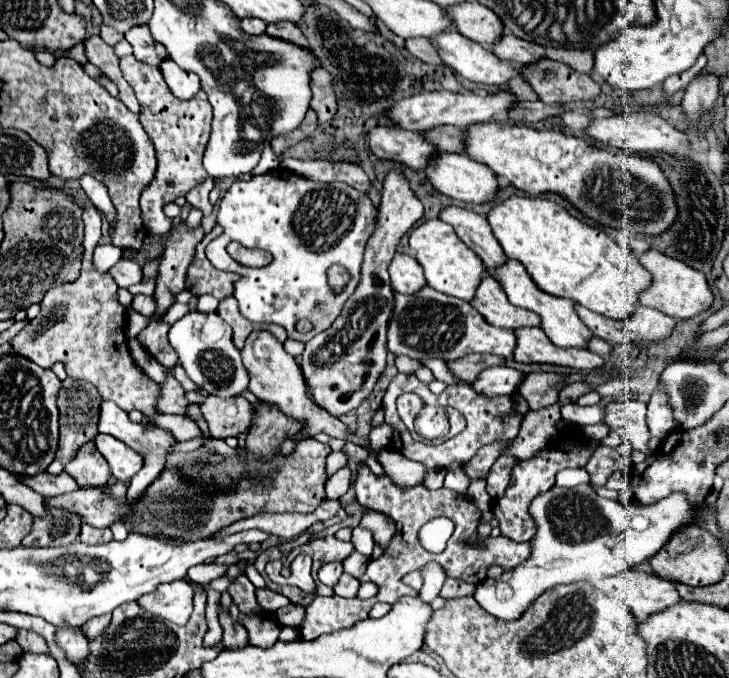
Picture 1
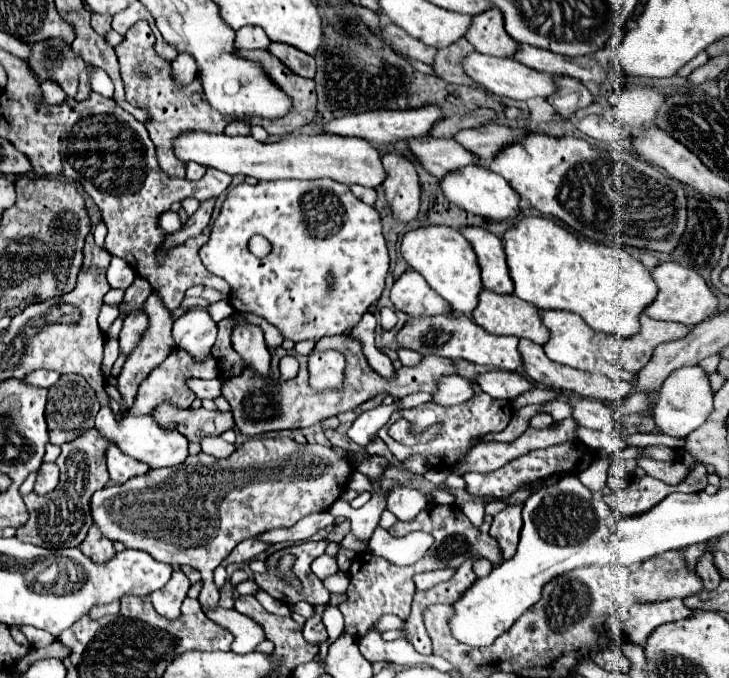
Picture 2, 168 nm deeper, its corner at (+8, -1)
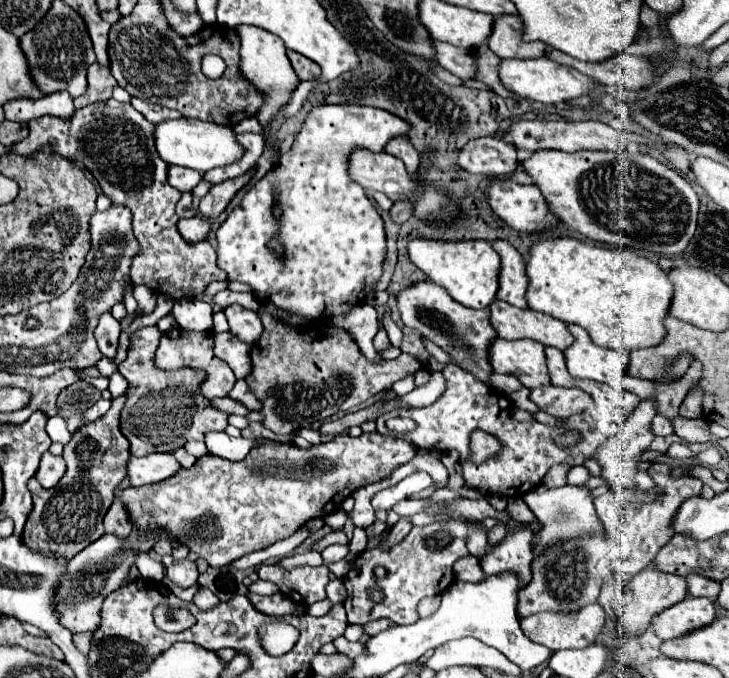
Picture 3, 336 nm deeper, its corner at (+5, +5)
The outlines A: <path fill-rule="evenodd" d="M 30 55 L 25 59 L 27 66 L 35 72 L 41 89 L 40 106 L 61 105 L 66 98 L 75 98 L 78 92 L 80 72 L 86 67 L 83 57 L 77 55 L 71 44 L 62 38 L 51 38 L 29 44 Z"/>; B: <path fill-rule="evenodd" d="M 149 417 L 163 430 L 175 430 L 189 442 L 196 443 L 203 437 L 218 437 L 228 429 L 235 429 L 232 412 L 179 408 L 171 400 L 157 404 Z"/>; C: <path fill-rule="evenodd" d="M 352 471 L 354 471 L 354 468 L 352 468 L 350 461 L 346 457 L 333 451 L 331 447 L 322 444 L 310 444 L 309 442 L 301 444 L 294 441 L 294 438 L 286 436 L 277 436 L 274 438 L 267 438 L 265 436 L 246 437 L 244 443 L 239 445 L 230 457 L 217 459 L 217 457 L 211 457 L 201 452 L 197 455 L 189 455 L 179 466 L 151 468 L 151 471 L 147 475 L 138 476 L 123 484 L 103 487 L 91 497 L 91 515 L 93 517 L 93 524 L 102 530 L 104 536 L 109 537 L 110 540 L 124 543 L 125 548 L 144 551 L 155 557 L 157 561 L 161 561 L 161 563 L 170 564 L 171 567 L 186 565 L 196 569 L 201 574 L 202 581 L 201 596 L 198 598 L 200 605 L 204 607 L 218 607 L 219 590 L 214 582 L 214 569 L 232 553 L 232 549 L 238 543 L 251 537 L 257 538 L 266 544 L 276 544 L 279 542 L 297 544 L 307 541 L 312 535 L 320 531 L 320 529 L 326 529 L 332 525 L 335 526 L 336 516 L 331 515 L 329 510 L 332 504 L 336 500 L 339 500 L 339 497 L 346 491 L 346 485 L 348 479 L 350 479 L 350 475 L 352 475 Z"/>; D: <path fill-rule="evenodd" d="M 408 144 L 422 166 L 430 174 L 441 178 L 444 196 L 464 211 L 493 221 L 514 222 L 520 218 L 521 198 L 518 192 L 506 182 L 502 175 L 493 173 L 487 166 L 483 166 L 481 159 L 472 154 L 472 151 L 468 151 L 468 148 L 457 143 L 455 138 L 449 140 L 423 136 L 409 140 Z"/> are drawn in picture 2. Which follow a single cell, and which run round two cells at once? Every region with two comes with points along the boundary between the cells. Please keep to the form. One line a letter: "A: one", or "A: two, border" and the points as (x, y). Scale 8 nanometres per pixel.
A: two, border (41, 83), (46, 79), (53, 80), (67, 97)
B: one
C: two, border (328, 511), (310, 513), (294, 525), (282, 529), (272, 529), (256, 537)
D: two, border (482, 166), (468, 165), (462, 169), (453, 170), (441, 178)

